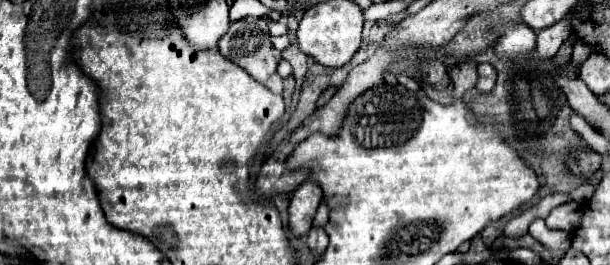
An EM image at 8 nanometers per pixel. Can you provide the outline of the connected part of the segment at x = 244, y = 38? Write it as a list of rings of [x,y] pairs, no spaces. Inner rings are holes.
[[[246,30],[244,34],[228,32],[220,40],[218,50],[224,58],[244,68],[260,84],[266,84],[278,68],[278,56],[274,54],[268,30]]]

